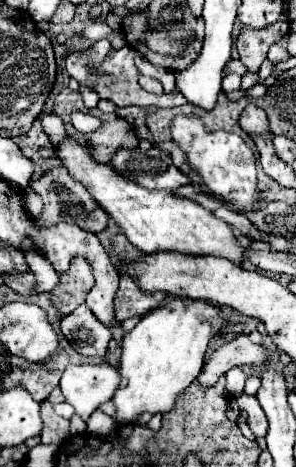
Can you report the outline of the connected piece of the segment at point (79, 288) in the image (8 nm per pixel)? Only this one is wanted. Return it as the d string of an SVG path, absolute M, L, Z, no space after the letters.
M74 258L74 264L70 266L68 274L60 276L60 284L52 290L52 302L58 308L62 316L76 310L86 300L86 294L90 292L94 284L94 278L90 274L90 266L84 258Z

